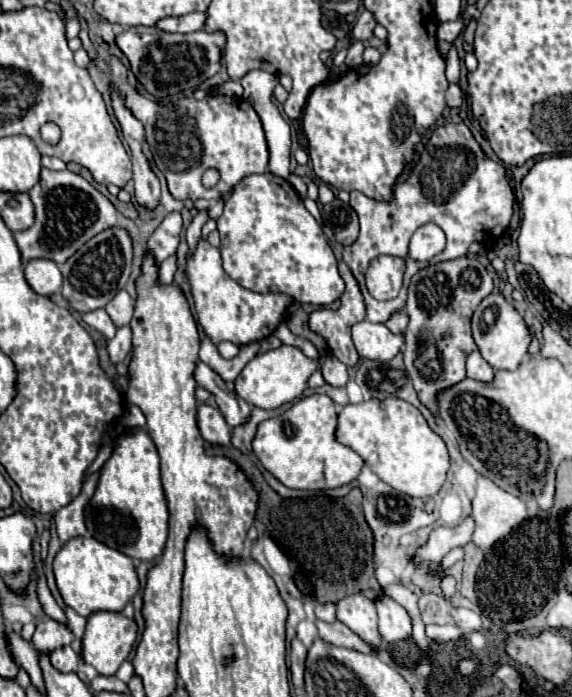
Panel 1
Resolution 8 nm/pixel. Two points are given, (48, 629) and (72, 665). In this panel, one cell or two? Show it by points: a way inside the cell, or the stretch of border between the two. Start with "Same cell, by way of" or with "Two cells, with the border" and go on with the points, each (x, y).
Two cells, with the border (48, 653), (53, 652), (53, 650), (56, 650), (57, 648), (62, 648), (63, 646), (75, 646)

